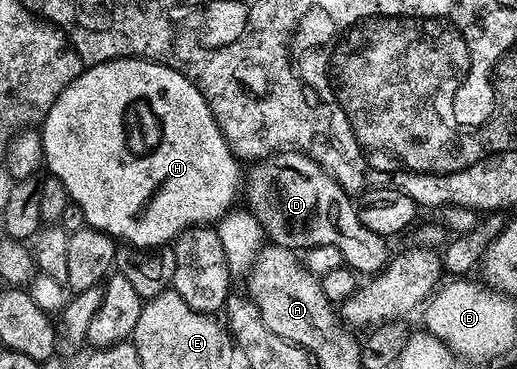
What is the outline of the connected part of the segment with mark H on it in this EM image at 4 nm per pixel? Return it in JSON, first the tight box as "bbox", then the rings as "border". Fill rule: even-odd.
{"bbox":[39,58,242,248],"border":[[[115,58],[109,62],[89,65],[63,90],[58,100],[54,100],[39,135],[47,173],[59,185],[60,182],[64,185],[65,192],[72,197],[69,198],[71,205],[82,208],[85,223],[132,248],[164,248],[175,243],[181,234],[193,227],[207,227],[209,224],[219,223],[220,219],[235,207],[232,205],[236,202],[236,193],[242,190],[241,159],[233,154],[227,140],[222,136],[208,107],[206,95],[182,72],[146,58]]]}

